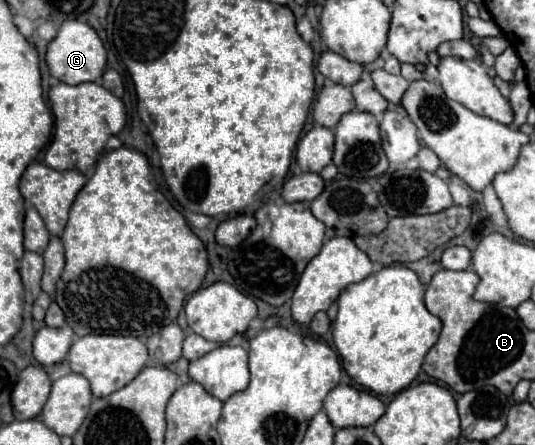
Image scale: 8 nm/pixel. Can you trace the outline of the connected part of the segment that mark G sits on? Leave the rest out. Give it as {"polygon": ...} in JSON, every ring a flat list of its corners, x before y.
{"polygon":[[68,20,68,24,60,26,58,36,48,44,46,64,50,74,64,84,76,86,82,82,96,82,106,70,106,48,92,26,80,24,78,20]]}

